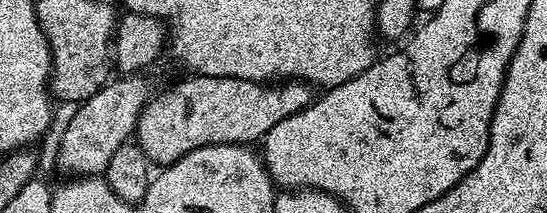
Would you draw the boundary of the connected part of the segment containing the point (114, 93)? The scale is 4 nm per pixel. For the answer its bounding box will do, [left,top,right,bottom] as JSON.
[57,73,151,177]

